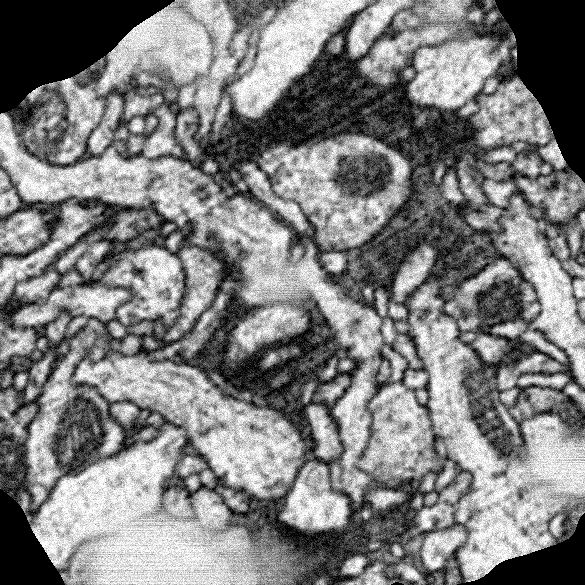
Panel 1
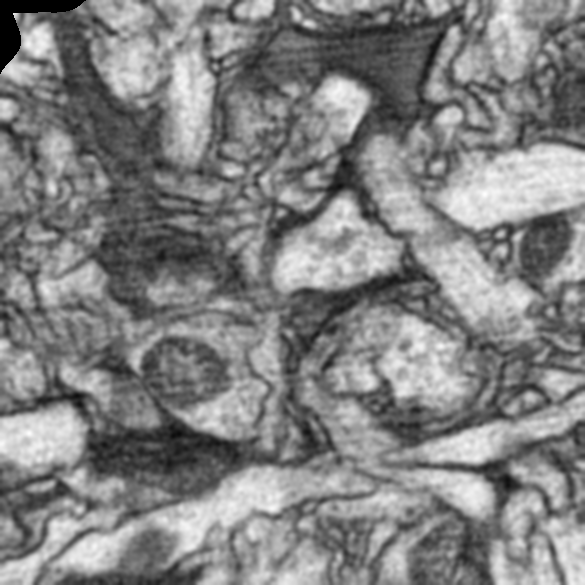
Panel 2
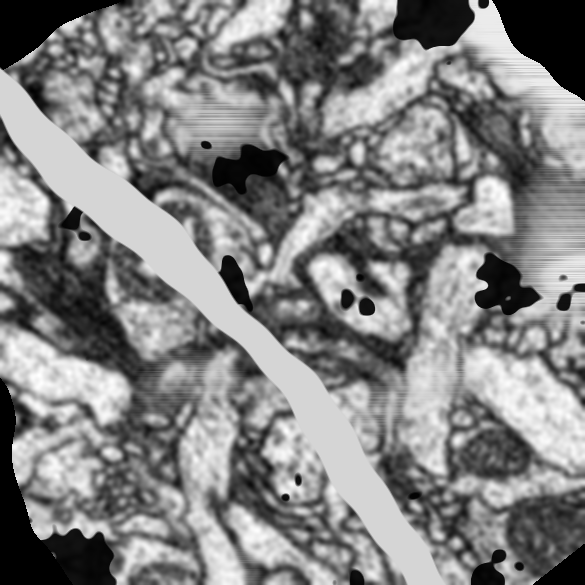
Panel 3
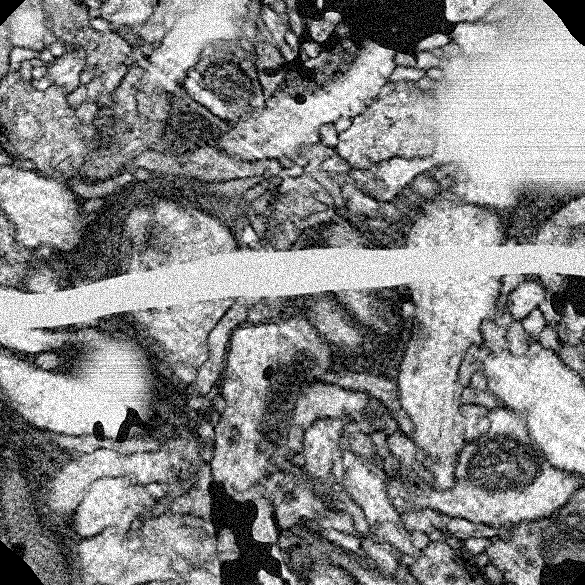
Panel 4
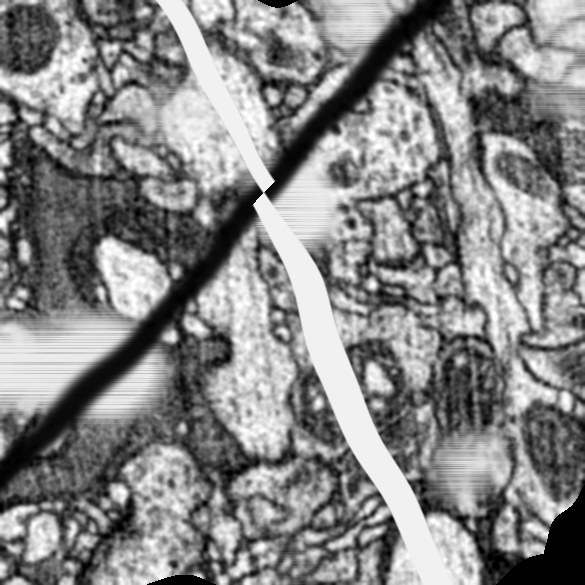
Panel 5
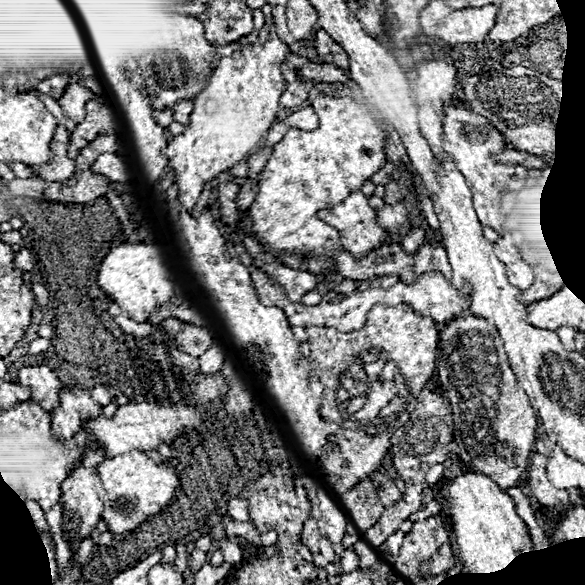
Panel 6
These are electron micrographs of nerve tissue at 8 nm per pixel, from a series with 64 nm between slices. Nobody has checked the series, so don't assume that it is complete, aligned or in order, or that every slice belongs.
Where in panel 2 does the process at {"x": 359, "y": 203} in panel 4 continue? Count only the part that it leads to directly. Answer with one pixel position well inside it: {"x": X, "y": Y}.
{"x": 313, "y": 179}

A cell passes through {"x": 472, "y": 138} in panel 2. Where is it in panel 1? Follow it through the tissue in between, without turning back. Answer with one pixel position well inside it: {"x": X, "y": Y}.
{"x": 176, "y": 501}

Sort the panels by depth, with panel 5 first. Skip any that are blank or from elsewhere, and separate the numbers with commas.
5, 6, 2, 3, 1, 4

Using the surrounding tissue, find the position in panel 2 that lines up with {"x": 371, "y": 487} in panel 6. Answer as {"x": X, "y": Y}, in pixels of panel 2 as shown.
{"x": 90, "y": 338}

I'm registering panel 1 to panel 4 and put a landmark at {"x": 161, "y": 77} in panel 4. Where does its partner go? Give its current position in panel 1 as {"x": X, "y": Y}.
{"x": 521, "y": 242}

